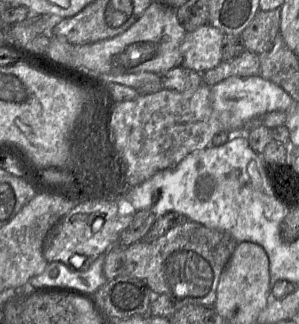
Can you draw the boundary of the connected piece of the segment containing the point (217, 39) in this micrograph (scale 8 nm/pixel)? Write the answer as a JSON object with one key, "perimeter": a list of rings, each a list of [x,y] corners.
{"perimeter":[[[204,24],[187,32],[181,44],[182,66],[204,73],[223,61],[225,34],[210,24]]]}

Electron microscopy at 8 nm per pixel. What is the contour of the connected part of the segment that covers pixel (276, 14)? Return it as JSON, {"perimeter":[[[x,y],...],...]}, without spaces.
{"perimeter":[[[280,8],[259,10],[241,33],[245,50],[264,54],[271,50],[280,33]]]}

